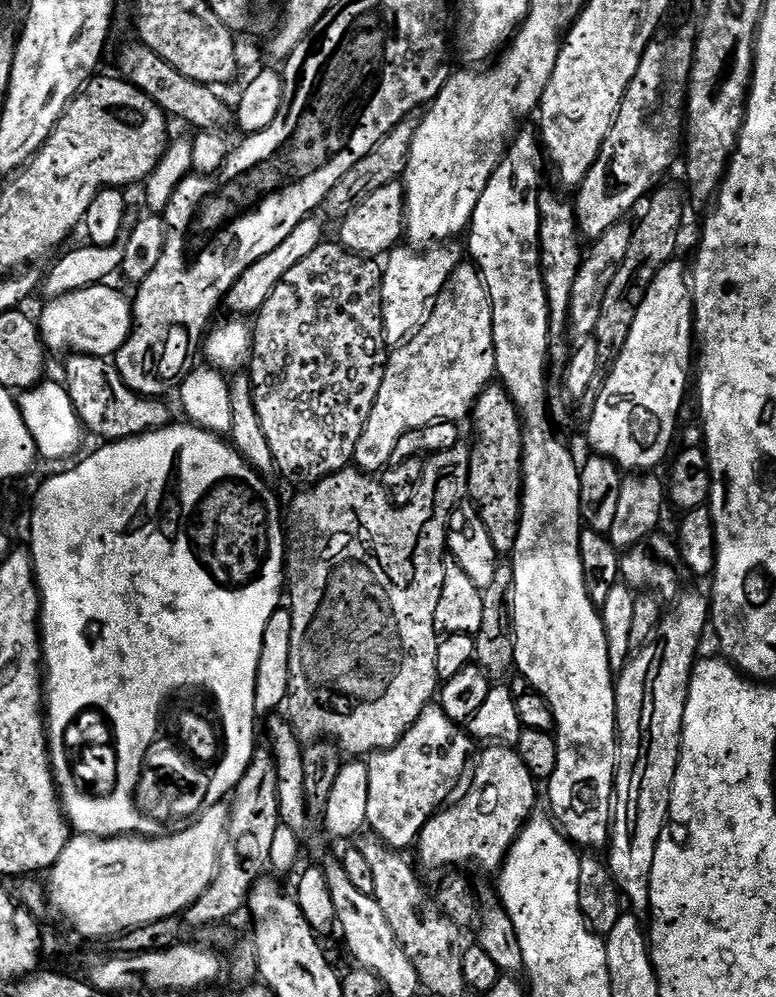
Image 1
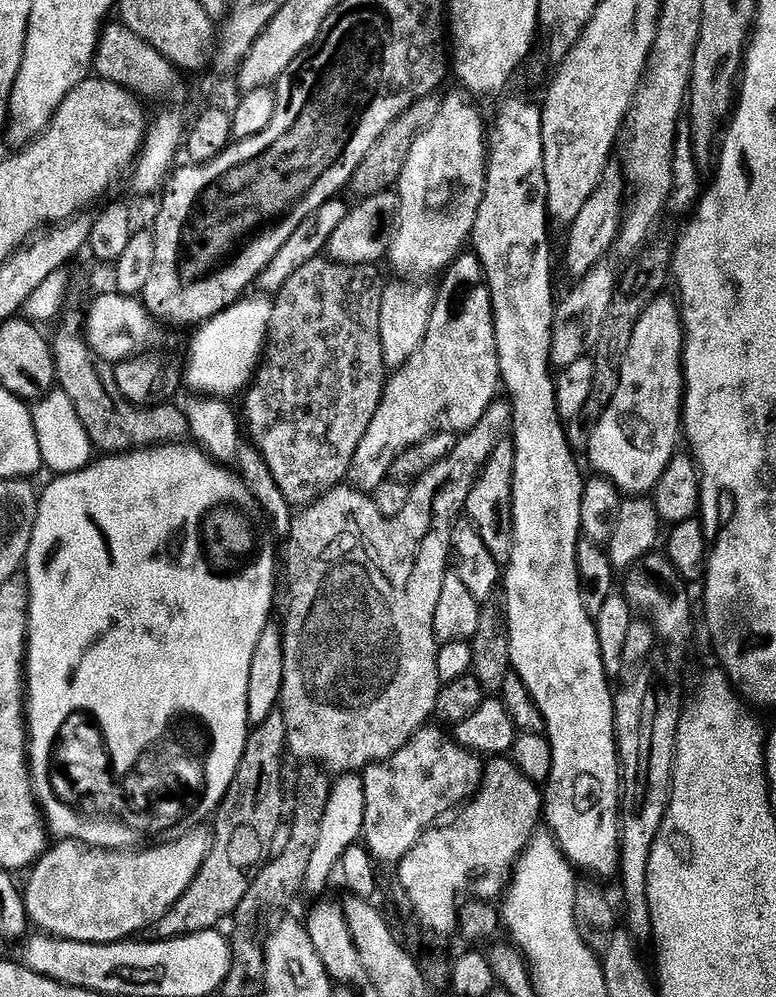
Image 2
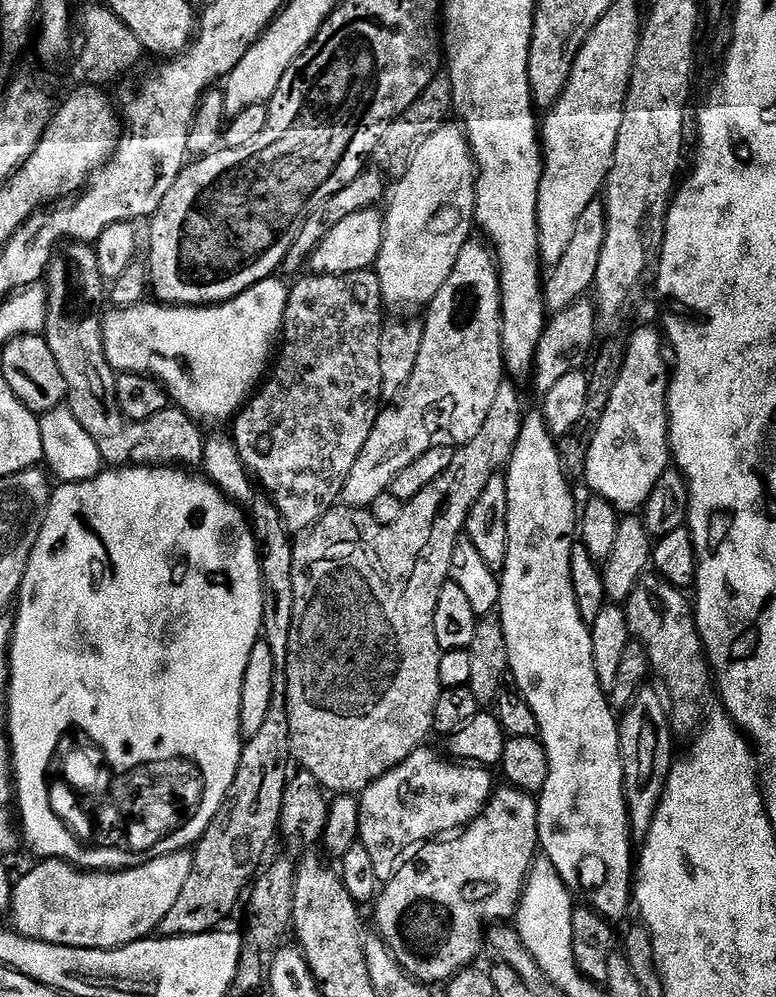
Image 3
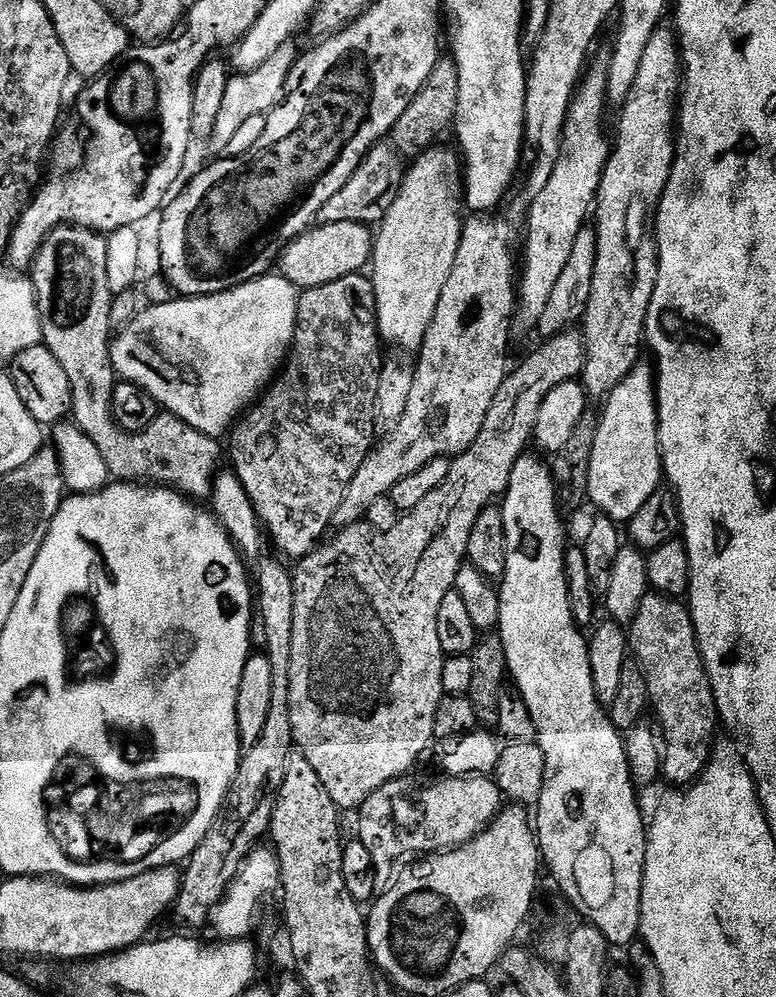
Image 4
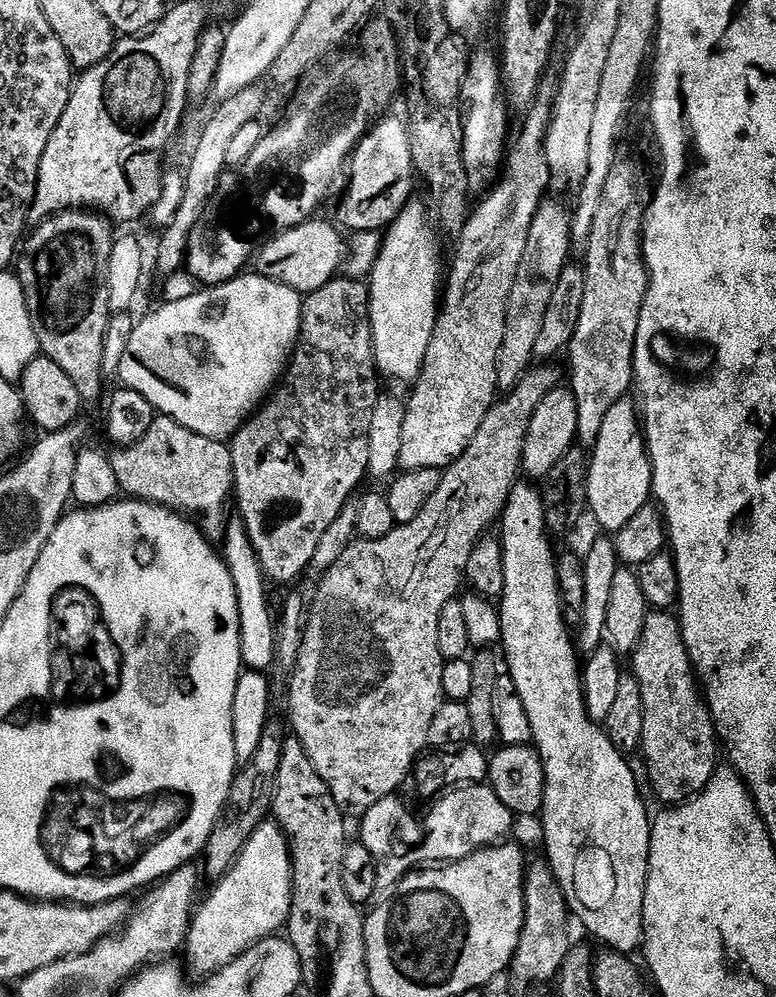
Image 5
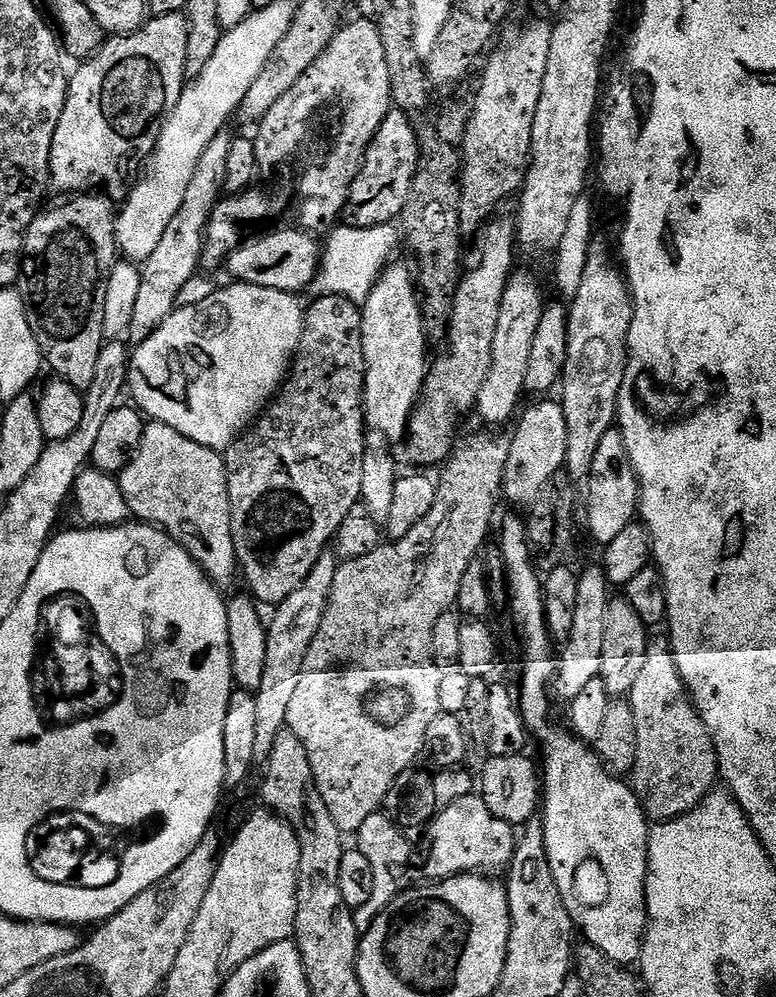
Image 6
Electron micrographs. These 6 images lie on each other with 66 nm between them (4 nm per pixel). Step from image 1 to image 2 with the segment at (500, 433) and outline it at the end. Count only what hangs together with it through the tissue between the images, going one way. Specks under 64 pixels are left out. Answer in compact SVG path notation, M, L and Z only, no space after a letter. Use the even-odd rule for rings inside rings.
M505 442L497 446L494 454L484 463L484 468L477 476L470 490L470 498L466 498L464 512L466 518L478 530L483 545L490 552L494 562L507 566L514 550L514 534L512 533L512 479L514 478L514 454L511 443Z

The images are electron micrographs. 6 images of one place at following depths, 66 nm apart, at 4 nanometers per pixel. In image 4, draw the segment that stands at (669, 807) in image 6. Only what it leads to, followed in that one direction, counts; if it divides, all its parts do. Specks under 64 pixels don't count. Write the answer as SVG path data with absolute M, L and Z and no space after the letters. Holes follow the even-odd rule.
M649 594L642 598L638 606L638 614L634 614L626 635L631 655L644 672L650 712L656 715L657 722L655 723L662 737L663 779L665 781L668 779L672 786L687 786L704 773L704 767L708 765L714 747L712 735L715 734L716 728L718 729L714 694L710 686L710 678L706 674L706 666L702 662L700 647L696 641L692 613L679 599Z

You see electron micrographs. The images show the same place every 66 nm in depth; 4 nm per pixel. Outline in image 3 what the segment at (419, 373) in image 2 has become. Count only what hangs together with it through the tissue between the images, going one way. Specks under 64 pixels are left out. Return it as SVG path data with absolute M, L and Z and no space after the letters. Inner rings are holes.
M469 238L466 246L462 246L462 254L458 254L458 262L454 262L454 270L450 270L450 278L446 278L446 286L442 286L431 304L427 305L428 317L422 320L422 350L418 350L414 374L410 374L410 382L393 403L397 404L381 411L374 422L374 430L370 430L370 438L366 438L366 446L362 446L362 454L358 454L358 462L354 462L350 474L346 474L342 500L349 508L367 509L374 498L389 491L394 478L398 478L398 474L402 474L402 470L406 470L414 458L426 454L426 450L434 450L434 446L452 448L469 444L478 430L482 430L482 422L486 422L486 414L490 414L490 405L498 394L498 386L506 382L500 271L496 268L496 257L491 247L477 240Z

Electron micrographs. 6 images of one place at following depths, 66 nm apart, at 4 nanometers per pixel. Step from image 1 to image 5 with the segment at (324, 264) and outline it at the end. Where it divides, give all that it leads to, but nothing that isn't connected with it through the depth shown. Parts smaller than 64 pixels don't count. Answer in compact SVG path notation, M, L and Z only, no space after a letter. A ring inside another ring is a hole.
M337 278L307 293L300 306L300 339L278 387L230 441L238 518L254 546L260 569L271 583L292 584L311 569L322 534L330 530L330 522L353 499L352 491L366 480L370 422L374 422L378 399L376 380L367 287L354 278Z

